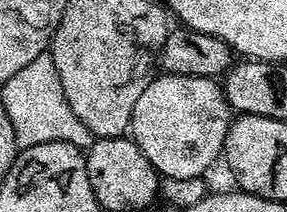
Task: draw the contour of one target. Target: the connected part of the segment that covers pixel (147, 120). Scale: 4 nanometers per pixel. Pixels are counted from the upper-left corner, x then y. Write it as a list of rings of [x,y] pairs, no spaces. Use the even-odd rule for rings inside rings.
[[[162,72],[154,76],[147,91],[139,95],[139,103],[135,103],[131,139],[162,178],[174,177],[182,181],[208,174],[208,169],[219,161],[230,124],[231,110],[225,98],[224,88],[214,78]]]

